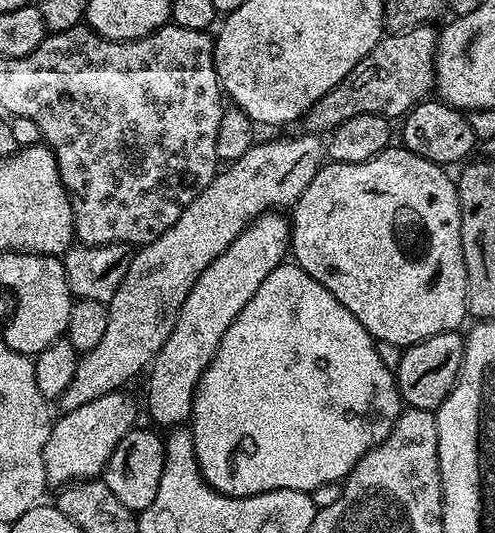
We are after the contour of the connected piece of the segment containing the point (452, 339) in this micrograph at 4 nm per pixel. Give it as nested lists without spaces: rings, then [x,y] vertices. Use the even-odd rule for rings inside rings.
[[[460,331],[435,334],[418,344],[408,345],[402,351],[401,361],[395,369],[397,389],[402,401],[411,408],[428,412],[436,410],[455,386],[464,353],[465,336]]]

